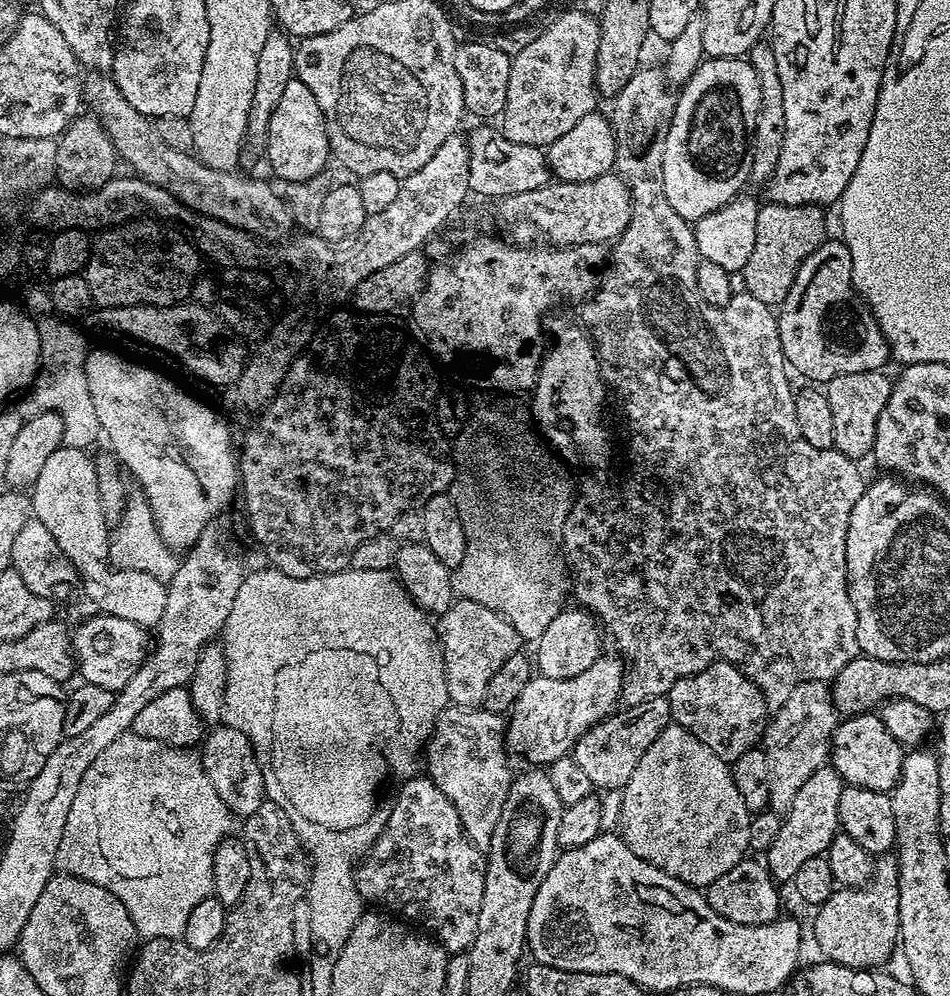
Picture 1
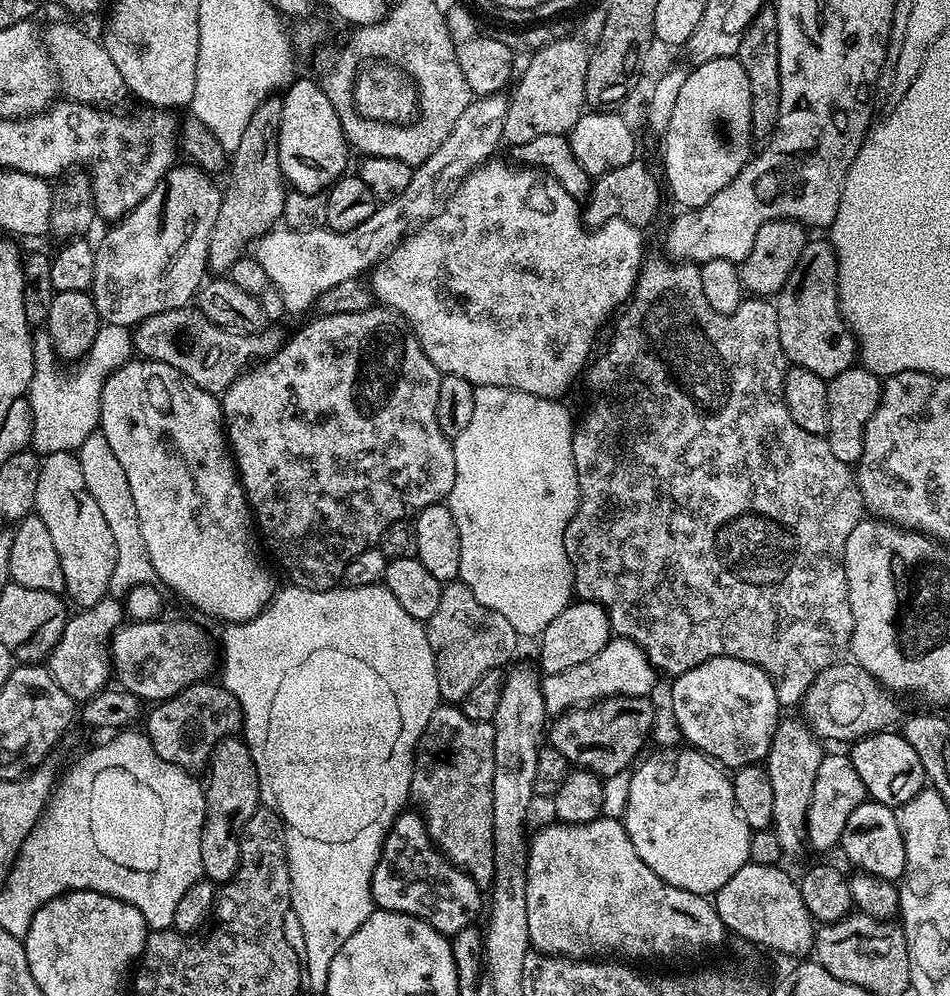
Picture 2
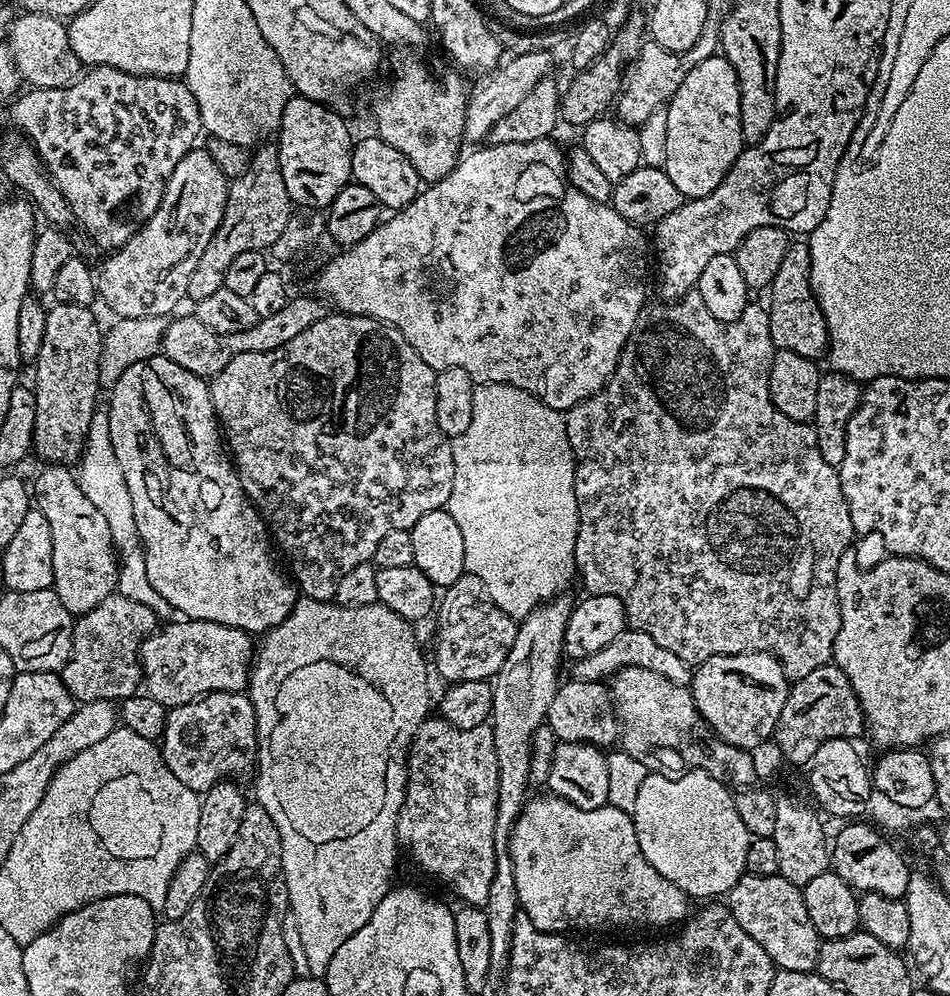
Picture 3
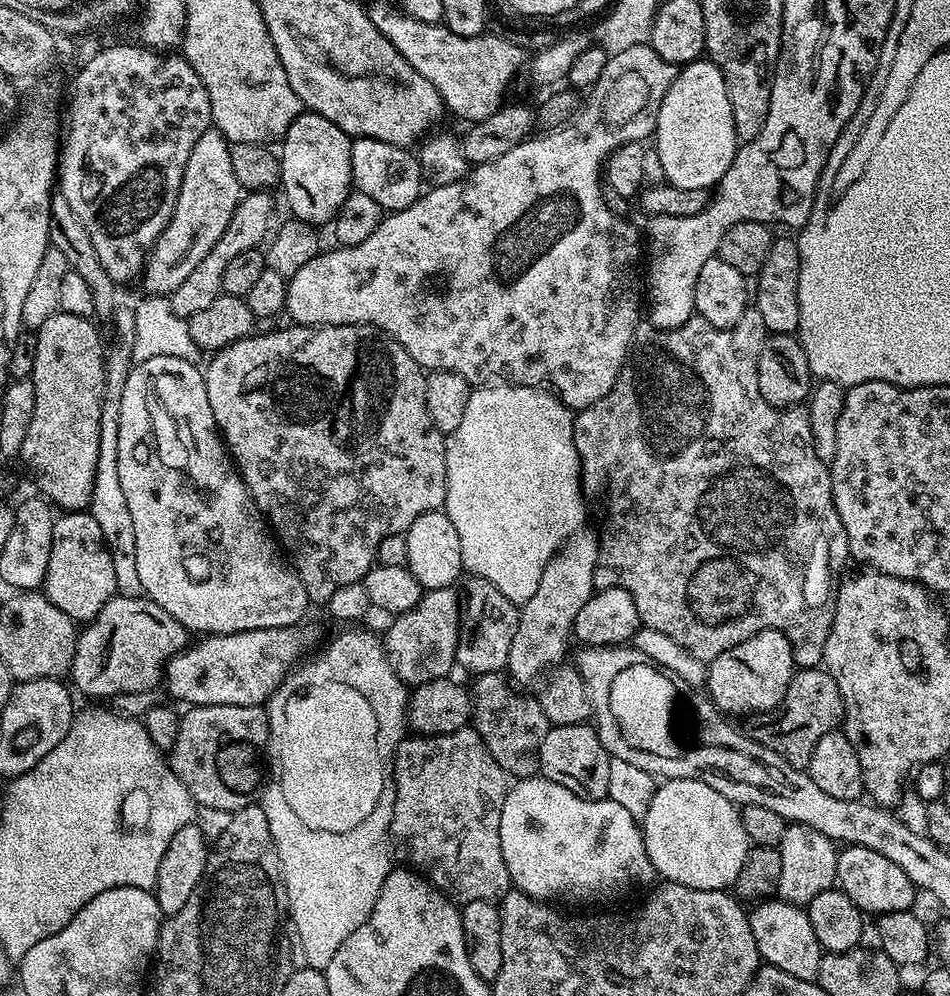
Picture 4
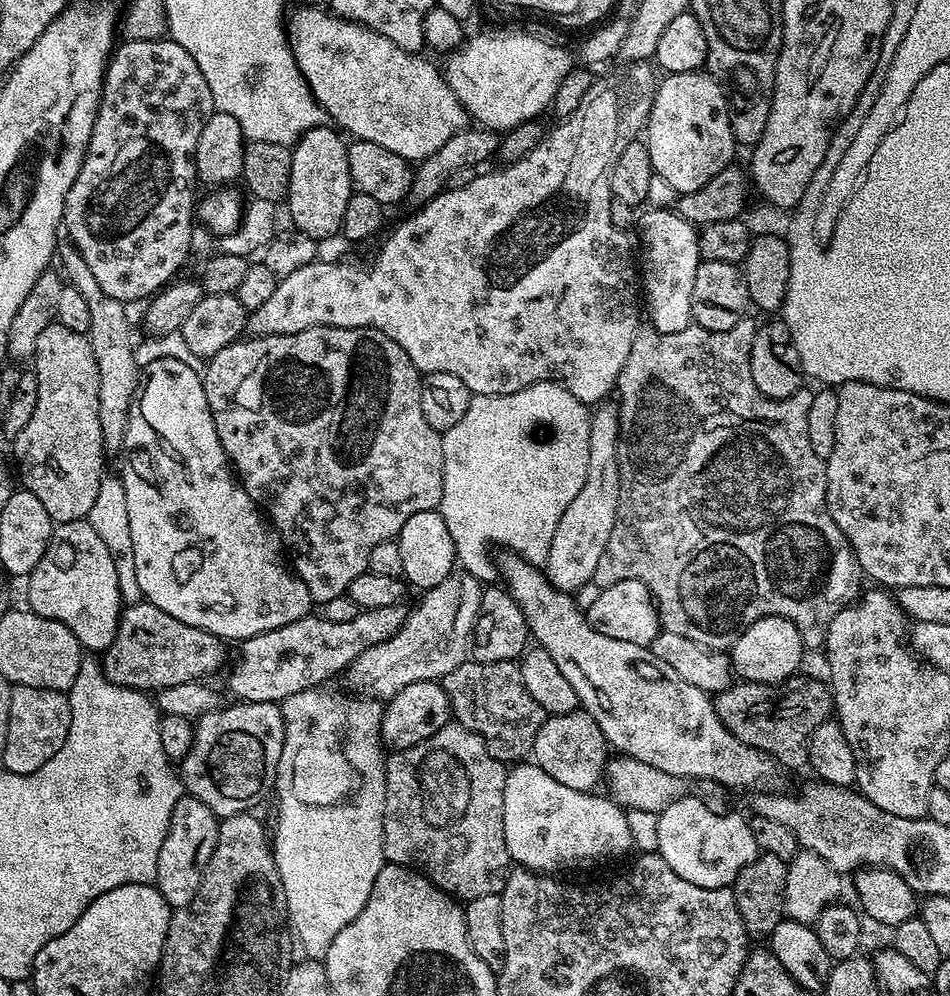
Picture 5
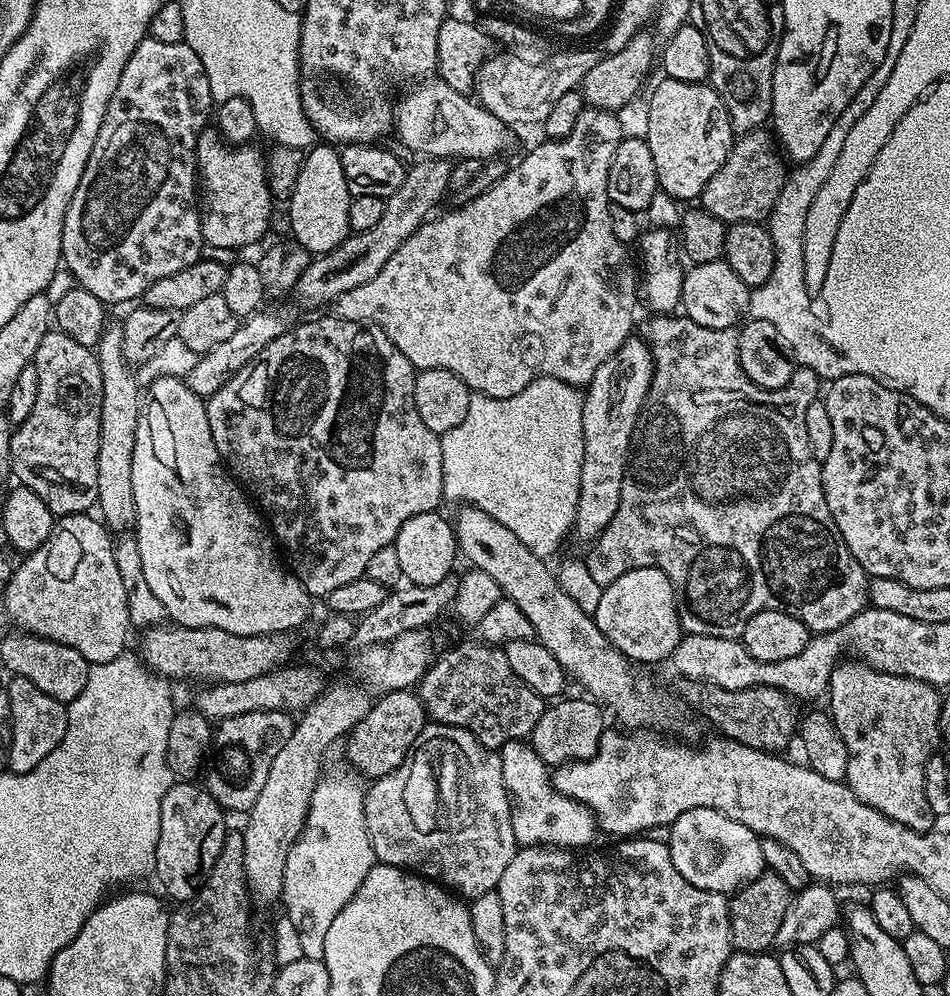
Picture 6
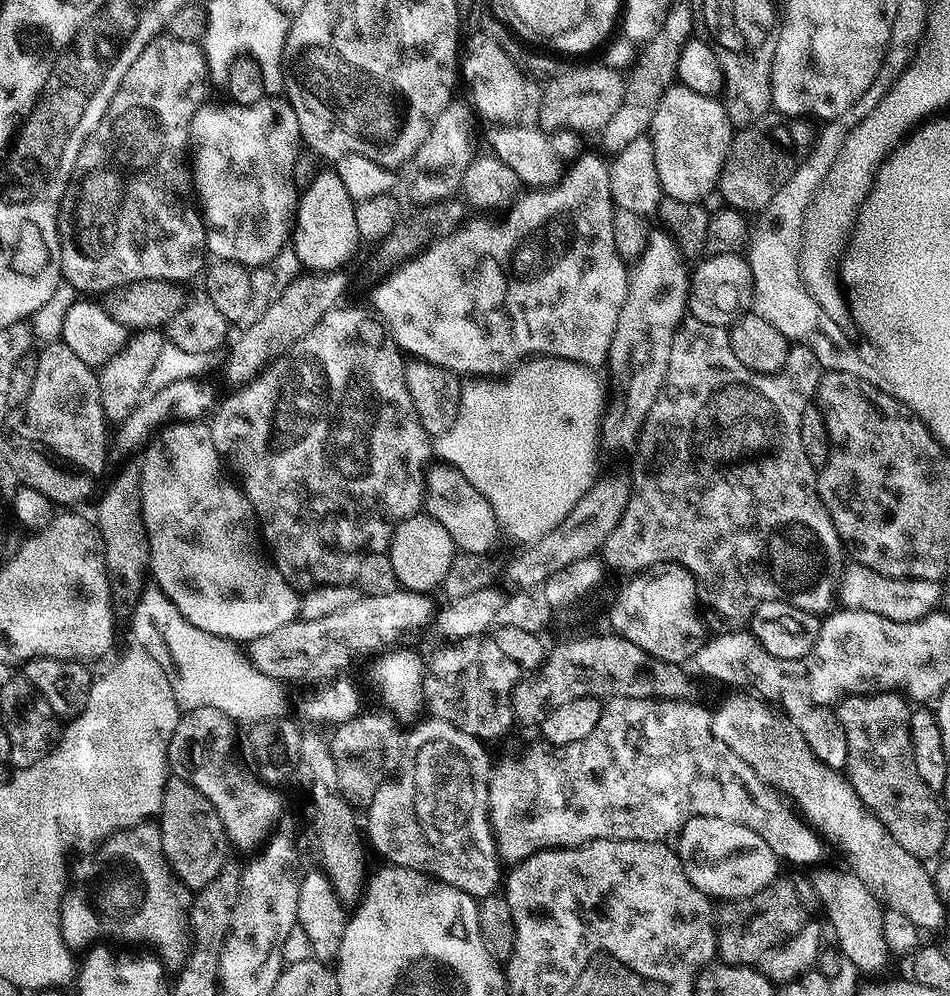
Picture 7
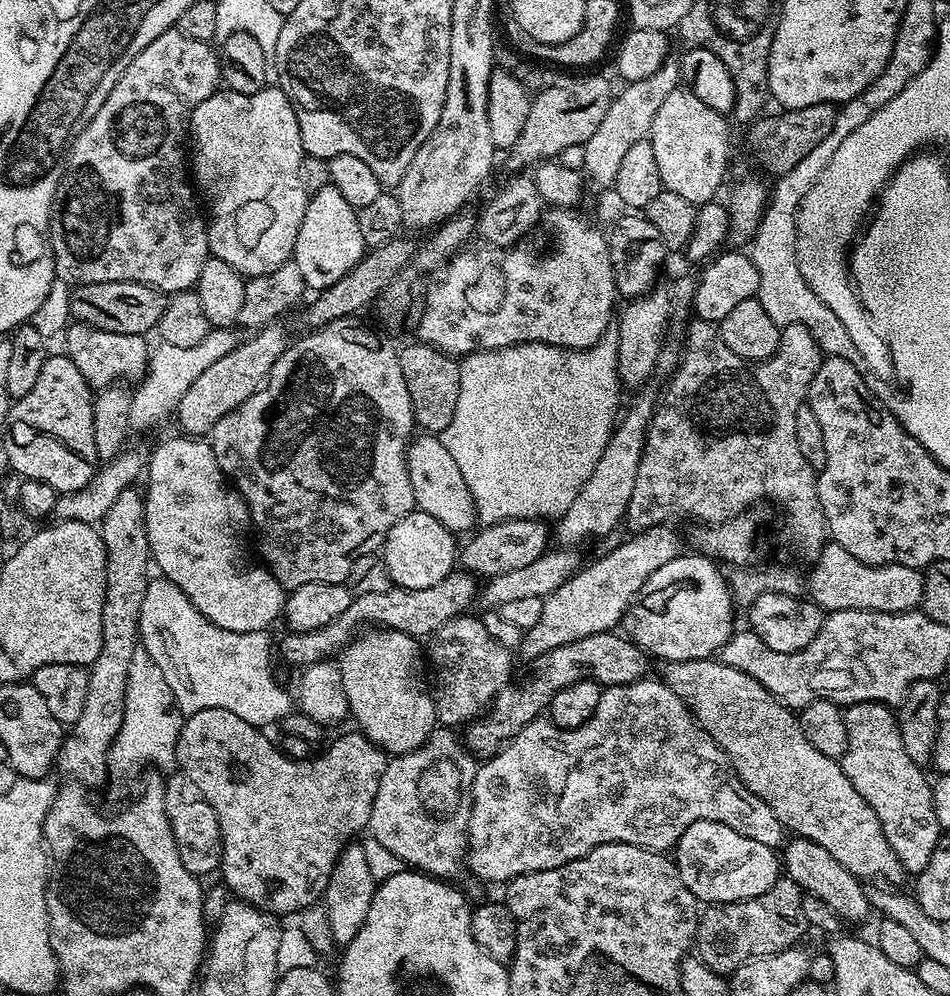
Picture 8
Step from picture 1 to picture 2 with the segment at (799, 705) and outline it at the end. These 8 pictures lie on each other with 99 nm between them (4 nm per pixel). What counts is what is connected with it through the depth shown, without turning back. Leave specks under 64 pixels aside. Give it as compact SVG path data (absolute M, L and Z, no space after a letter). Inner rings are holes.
M781 719L770 742L766 767L770 774L770 787L774 790L774 818L771 829L776 833L778 846L782 846L785 857L790 858L802 850L805 851L808 803L814 790L816 771L825 754L826 748L820 737L803 719Z

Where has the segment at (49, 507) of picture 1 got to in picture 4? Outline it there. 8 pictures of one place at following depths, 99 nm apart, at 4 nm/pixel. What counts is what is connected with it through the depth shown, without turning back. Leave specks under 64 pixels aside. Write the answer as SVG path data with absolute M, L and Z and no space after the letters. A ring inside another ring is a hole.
M91 511L64 512L56 516L50 566L46 566L42 591L62 614L77 622L92 621L106 602L117 595L114 562Z

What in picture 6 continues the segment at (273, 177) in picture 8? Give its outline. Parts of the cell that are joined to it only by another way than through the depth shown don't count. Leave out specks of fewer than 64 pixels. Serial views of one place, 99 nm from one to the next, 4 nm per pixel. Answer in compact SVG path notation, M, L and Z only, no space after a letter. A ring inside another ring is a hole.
M209 126L201 132L196 147L196 167L198 180L202 185L202 208L200 229L204 243L212 248L244 248L264 236L268 228L268 219L272 216L274 197L268 188L268 176L265 168L265 153L260 153L253 146L233 146L220 138L215 127Z

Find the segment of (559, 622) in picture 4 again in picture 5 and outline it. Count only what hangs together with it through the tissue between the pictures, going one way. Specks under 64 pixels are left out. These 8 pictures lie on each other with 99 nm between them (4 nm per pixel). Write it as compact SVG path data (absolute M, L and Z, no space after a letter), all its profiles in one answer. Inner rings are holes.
M601 403L591 413L590 462L586 462L586 482L582 482L582 490L578 490L574 502L566 506L566 514L562 514L558 527L554 529L554 538L550 538L550 550L542 565L542 571L549 582L569 594L575 593L575 588L592 584L594 570L598 570L598 561L602 558L602 550L606 550L606 542L610 542L610 530L614 530L620 505L620 410L615 403L608 403Z

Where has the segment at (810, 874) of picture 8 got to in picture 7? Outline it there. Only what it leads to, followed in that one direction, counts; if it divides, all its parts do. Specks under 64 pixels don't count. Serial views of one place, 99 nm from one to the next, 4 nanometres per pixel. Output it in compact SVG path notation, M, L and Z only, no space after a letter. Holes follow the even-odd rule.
M820 866L811 873L810 879L818 898L823 915L828 915L836 931L835 943L843 959L848 960L862 972L880 972L890 961L886 938L882 938L882 918L885 909L870 889L856 877L855 871Z

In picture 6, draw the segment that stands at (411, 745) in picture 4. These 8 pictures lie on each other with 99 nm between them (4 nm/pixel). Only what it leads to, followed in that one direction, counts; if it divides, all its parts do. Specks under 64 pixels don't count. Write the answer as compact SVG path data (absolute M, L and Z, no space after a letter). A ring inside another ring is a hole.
M435 722L425 723L422 734L417 738L415 746L402 762L402 766L398 766L390 774L375 777L371 781L364 798L364 813L368 833L372 839L372 849L379 863L389 864L395 868L407 868L409 872L415 872L418 876L426 876L429 880L434 880L437 884L451 890L457 897L467 898L469 901L474 901L487 892L495 892L502 873L506 871L506 866L510 866L510 858L514 858L514 854L518 850L512 825L512 802L502 778L500 753L486 747L482 742L478 742L478 738L474 738L474 734L470 734L458 726Z

